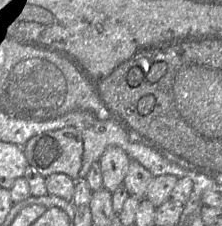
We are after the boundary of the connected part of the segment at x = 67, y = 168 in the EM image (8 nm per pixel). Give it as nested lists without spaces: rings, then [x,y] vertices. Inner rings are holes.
[[[74,127],[46,131],[23,146],[27,163],[43,177],[62,173],[78,179],[82,165],[83,140]]]

